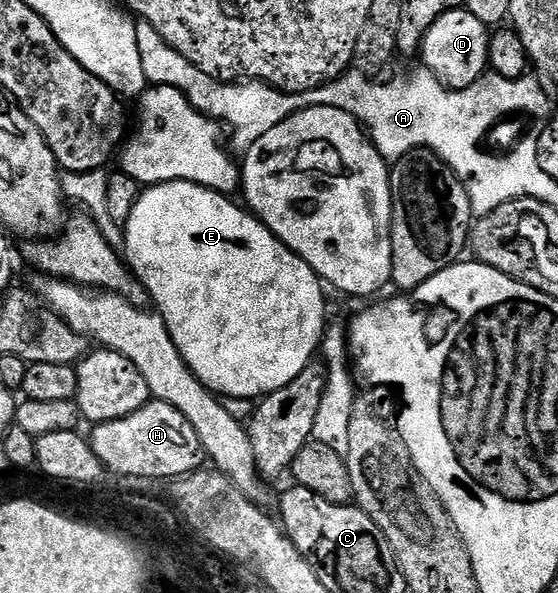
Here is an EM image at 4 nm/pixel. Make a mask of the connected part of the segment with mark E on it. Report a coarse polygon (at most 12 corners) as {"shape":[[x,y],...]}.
{"shape":[[146,186],[123,255],[218,396],[283,389],[317,272],[228,194]]}

